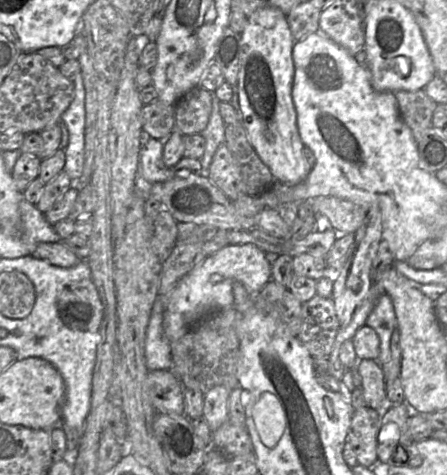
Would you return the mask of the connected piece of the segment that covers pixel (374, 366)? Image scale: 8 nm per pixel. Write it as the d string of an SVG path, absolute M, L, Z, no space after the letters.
M361 359L357 362L362 377L362 393L365 405L378 411L387 406L386 383L382 366L378 360Z

